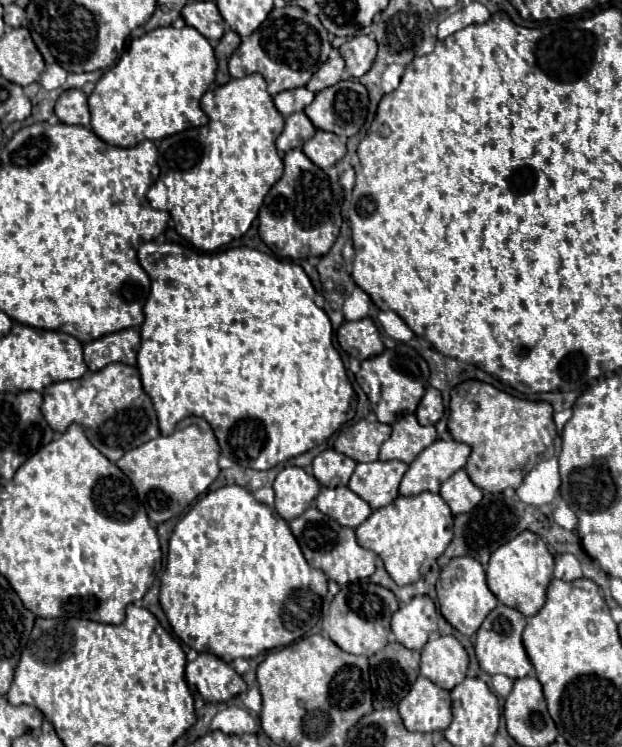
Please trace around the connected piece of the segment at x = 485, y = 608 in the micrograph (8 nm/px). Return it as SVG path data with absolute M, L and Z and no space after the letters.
M468 557L452 559L442 569L442 573L436 581L436 593L438 593L438 605L440 605L442 617L462 635L474 635L478 631L480 623L484 621L484 617L498 605L496 597L492 595L492 591L486 585L486 573L484 573L482 565L476 559L468 559Z

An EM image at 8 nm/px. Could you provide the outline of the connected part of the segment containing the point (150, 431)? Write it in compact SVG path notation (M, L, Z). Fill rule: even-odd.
M110 363L108 367L86 373L74 381L52 383L44 389L42 413L46 413L48 425L58 433L64 433L70 423L82 425L88 441L114 463L126 451L160 435L156 411L142 389L138 369L124 363Z

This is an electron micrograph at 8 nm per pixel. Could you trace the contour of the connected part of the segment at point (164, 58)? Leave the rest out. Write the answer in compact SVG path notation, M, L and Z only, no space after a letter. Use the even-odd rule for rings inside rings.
M158 27L148 31L140 39L132 41L124 55L98 79L94 91L88 97L90 115L92 115L92 131L116 147L134 147L136 143L150 139L158 141L180 133L188 127L202 127L208 123L208 117L200 109L200 99L208 91L216 73L216 57L212 45L204 35L200 35L194 27Z

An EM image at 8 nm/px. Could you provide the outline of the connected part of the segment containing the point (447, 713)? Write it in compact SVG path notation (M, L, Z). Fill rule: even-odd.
M422 675L398 703L398 711L408 731L444 731L452 723L450 693Z

